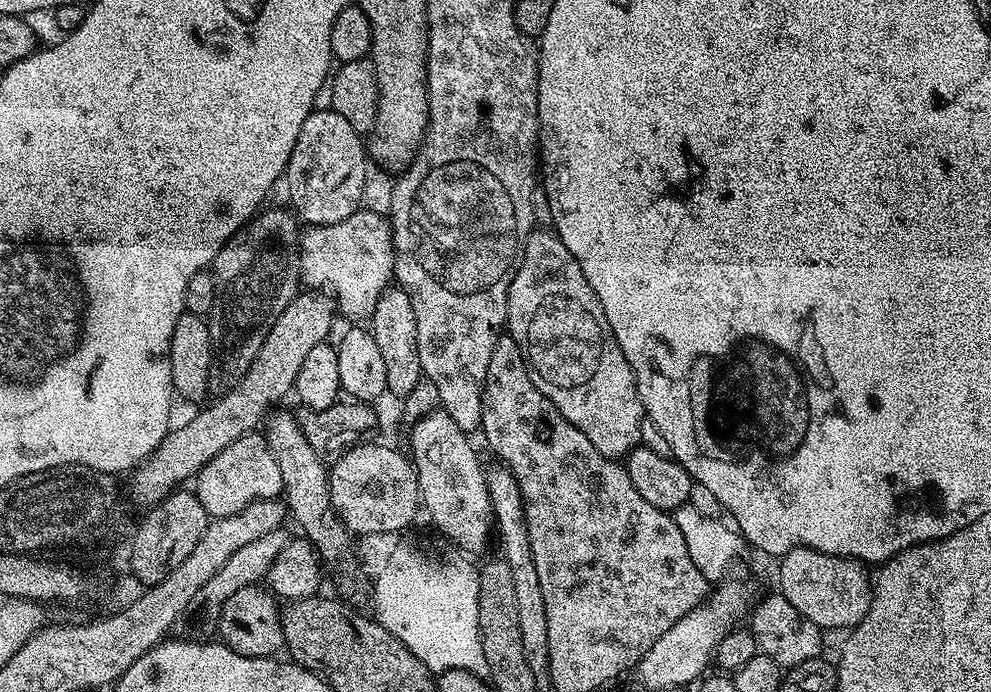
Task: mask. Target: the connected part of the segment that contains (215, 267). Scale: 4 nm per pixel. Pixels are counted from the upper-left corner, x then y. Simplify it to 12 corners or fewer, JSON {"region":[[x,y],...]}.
{"region":[[267,208],[210,265],[211,383],[237,384],[302,284],[301,225]]}

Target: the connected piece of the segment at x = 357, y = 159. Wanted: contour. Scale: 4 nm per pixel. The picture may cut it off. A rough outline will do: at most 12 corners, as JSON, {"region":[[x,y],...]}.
{"region":[[313,110],[286,169],[311,226],[361,211],[366,144],[342,114]]}

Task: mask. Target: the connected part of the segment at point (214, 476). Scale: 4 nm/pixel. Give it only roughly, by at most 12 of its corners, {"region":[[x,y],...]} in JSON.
{"region":[[247,432],[202,466],[194,491],[209,517],[277,499],[282,470]]}

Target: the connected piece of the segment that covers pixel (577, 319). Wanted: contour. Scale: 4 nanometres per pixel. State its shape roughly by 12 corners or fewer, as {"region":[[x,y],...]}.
{"region":[[534,230],[506,332],[530,382],[609,458],[636,376],[555,231]]}

